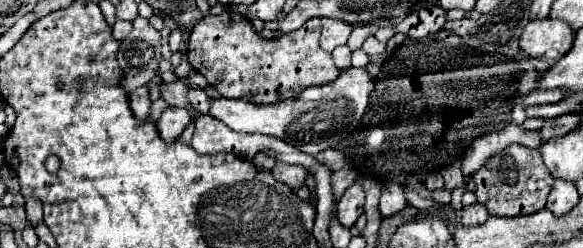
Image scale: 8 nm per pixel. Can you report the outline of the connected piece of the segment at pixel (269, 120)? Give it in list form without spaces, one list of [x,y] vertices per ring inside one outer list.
[[[346,69],[340,77],[328,85],[308,87],[300,91],[298,97],[280,101],[274,105],[256,105],[244,99],[224,99],[212,97],[210,115],[224,121],[230,129],[240,133],[262,133],[272,135],[282,141],[296,145],[308,155],[318,155],[320,151],[334,147],[346,139],[358,125],[368,107],[368,95],[372,91],[372,77],[366,69]]]

